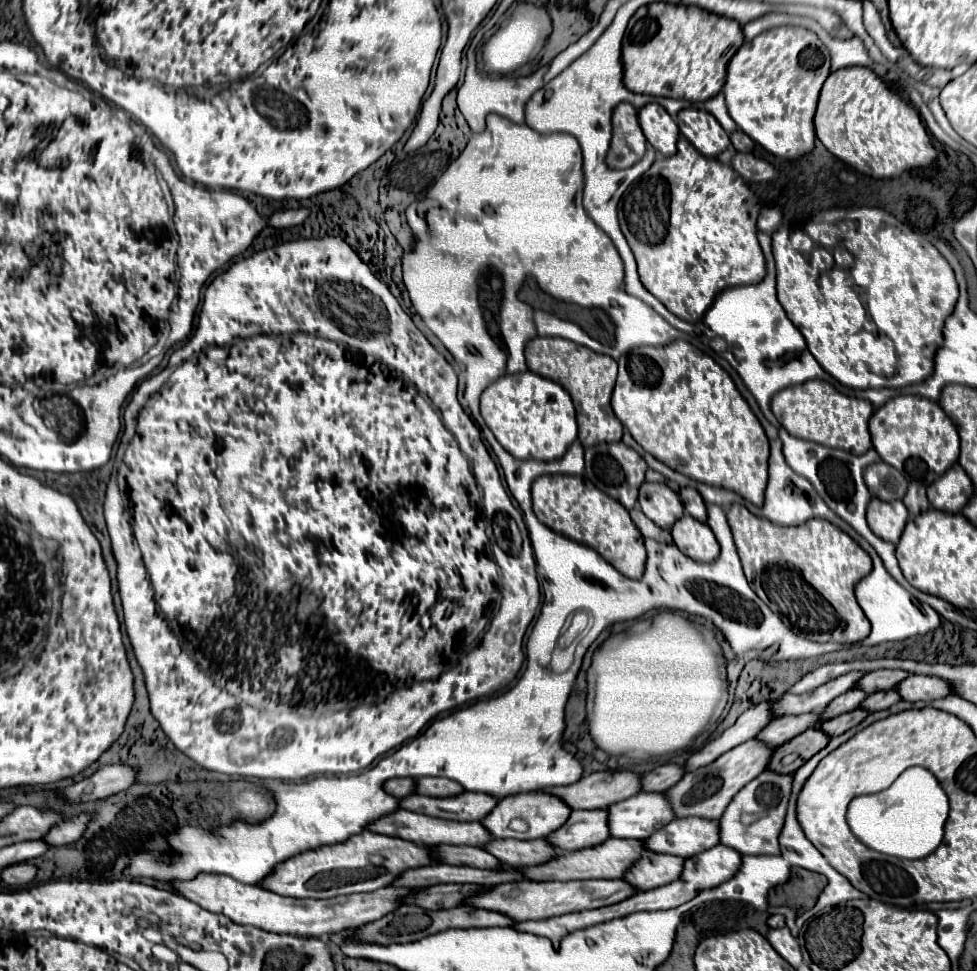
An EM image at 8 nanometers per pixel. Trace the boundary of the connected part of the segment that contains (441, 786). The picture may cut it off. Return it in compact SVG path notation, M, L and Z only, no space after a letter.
M421 777L417 779L417 793L429 797L453 797L463 793L465 789L451 779L445 777Z

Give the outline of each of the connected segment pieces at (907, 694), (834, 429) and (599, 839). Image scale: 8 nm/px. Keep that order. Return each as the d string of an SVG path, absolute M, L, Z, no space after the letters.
M913 675L911 679L899 683L899 693L903 701L935 701L953 695L953 685L939 677Z
M805 381L795 387L787 387L779 391L773 401L771 409L777 421L795 437L815 441L825 447L843 449L855 455L863 455L871 449L871 435L867 423L875 411L875 407L865 399L855 399L839 393L827 381Z
M607 809L571 811L567 823L551 833L547 839L563 853L601 845L609 837L609 813Z

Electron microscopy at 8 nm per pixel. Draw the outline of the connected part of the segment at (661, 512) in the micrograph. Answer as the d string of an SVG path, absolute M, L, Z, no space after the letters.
M645 481L639 489L639 505L641 511L661 529L671 529L671 525L685 513L679 495L665 483Z

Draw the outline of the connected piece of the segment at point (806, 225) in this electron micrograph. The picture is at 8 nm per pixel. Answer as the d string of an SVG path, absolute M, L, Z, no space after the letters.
M853 207L853 209L827 209L819 211L801 225L783 225L779 227L779 233L773 233L773 255L777 263L777 299L783 305L787 317L793 321L793 325L803 333L809 351L819 361L819 365L833 375L839 383L853 387L853 389L897 389L913 383L921 383L933 373L933 359L935 353L943 345L943 327L947 317L953 313L959 297L959 287L955 273L947 259L937 251L937 247L927 241L921 233L913 231L907 223L899 221L891 213L879 207Z

